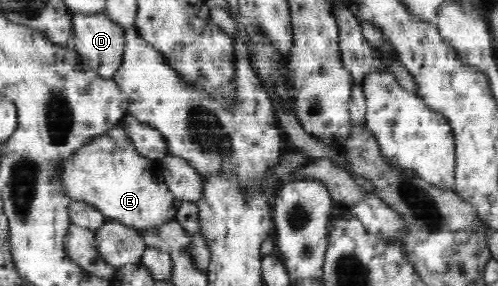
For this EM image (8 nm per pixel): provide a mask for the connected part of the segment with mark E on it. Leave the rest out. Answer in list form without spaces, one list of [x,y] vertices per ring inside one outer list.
[[[125,118],[115,126],[88,138],[84,145],[53,162],[50,181],[73,202],[84,202],[100,210],[108,220],[139,230],[175,216],[174,194],[164,179],[158,159],[150,159],[137,151],[129,137]]]

